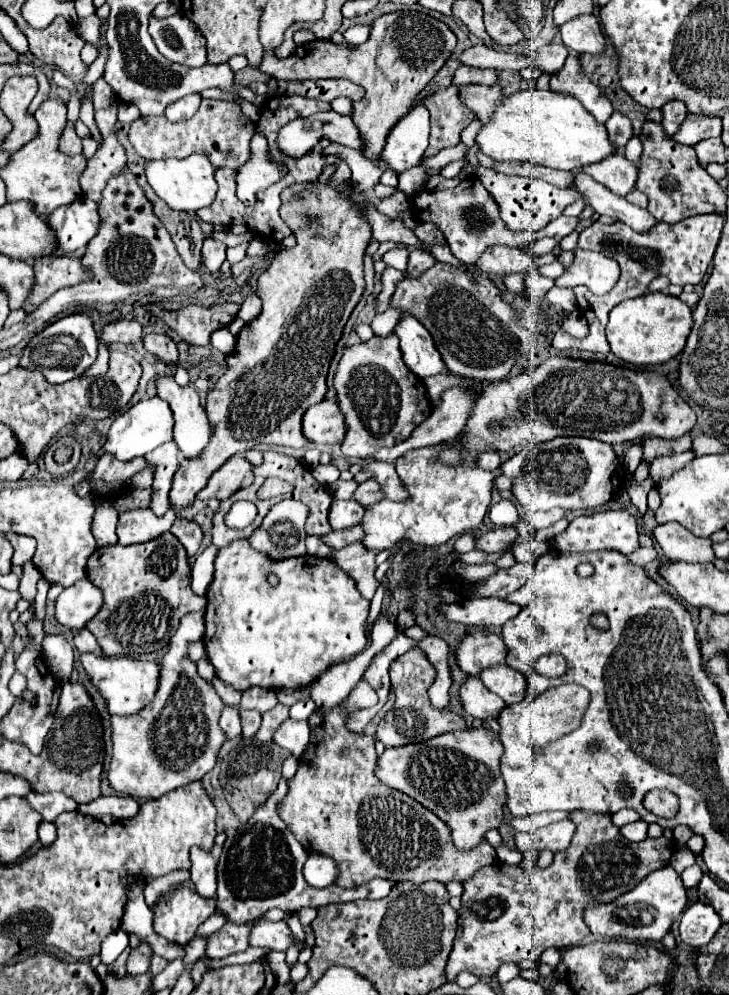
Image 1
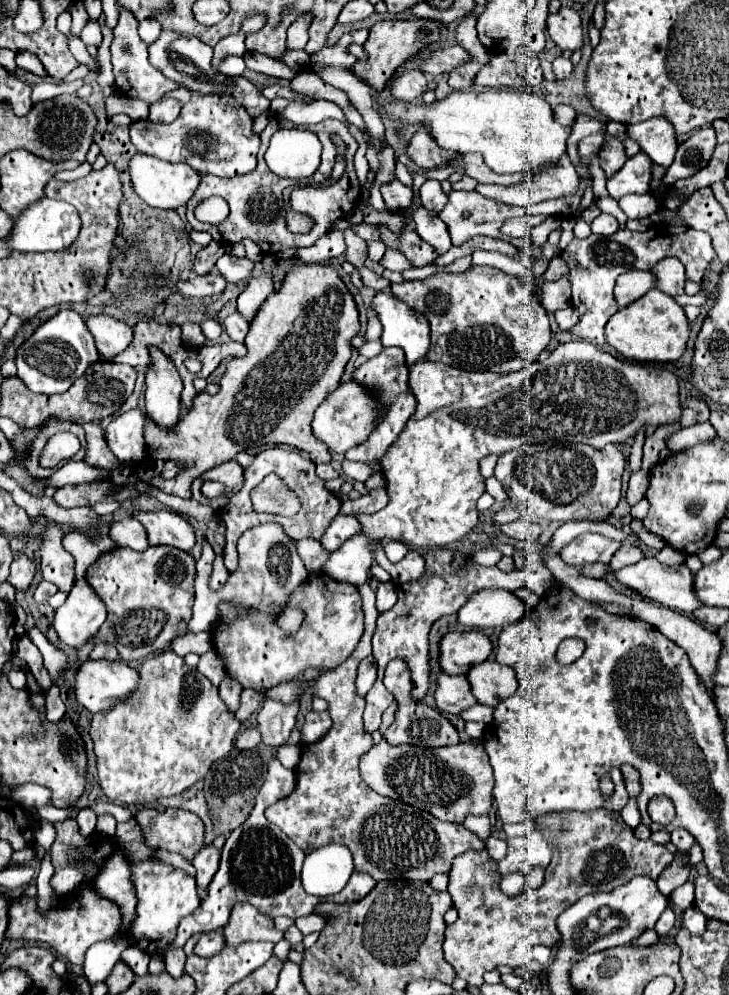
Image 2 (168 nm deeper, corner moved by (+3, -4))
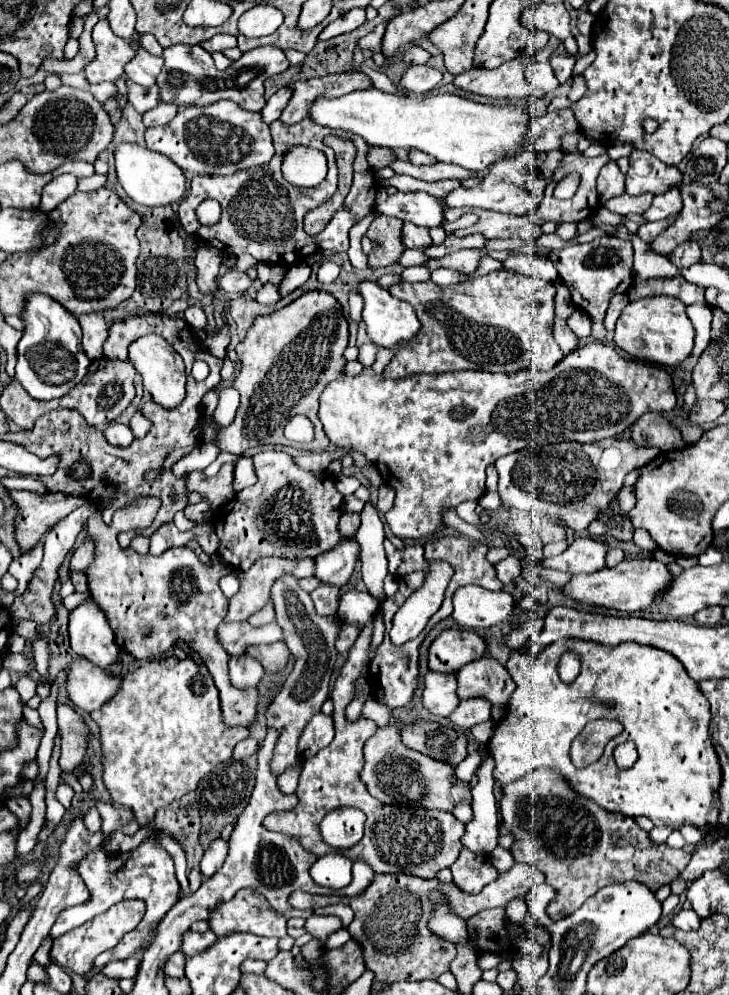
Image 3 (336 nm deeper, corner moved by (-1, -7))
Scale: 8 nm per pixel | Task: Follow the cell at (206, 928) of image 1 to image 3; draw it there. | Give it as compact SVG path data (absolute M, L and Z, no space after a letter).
M176 951L176 953L170 955L170 959L166 961L164 973L166 973L166 976L182 979L182 977L185 977L185 963L186 955L184 955L182 951Z

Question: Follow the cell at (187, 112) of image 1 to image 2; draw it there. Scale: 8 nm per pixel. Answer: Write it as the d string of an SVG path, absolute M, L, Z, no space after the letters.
M168 98L168 100L158 100L156 104L150 106L150 120L152 122L166 122L170 124L172 120L178 118L178 112L182 110L182 104L174 98Z

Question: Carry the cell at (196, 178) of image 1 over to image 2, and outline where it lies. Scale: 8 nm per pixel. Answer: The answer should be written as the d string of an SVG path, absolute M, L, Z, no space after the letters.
M134 154L134 158L130 160L130 176L136 194L148 206L162 208L162 210L186 206L186 202L194 196L200 184L200 172L194 172L194 168L190 168L188 164L172 164L146 154Z

